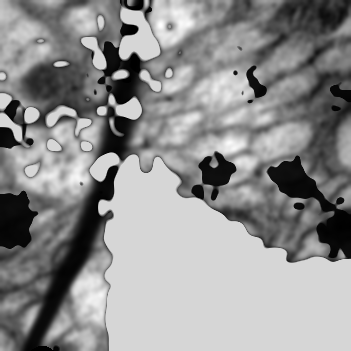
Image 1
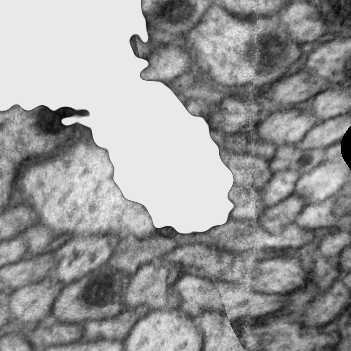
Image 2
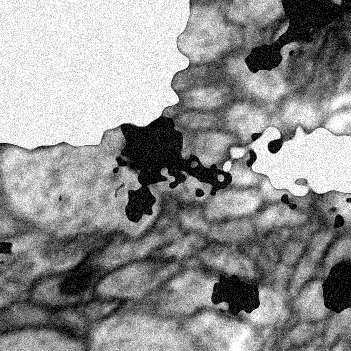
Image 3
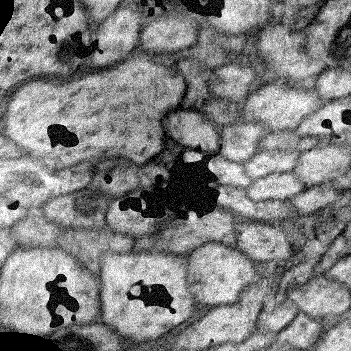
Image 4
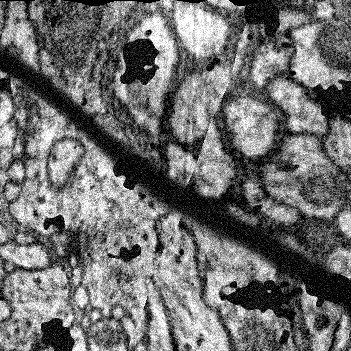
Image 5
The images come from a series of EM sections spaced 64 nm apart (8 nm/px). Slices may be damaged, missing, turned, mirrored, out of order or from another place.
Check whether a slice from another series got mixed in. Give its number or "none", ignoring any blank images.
5

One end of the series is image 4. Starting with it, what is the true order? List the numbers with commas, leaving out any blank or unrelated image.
4, 3, 1, 2

